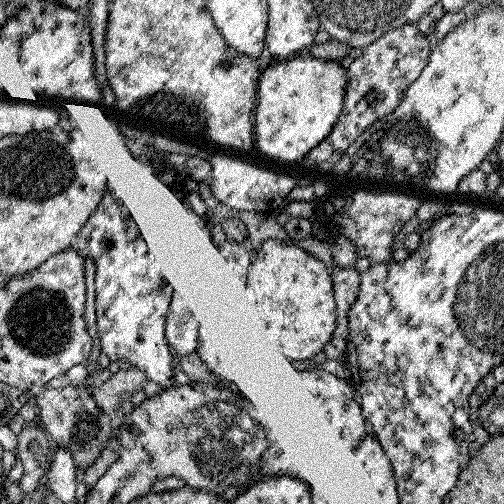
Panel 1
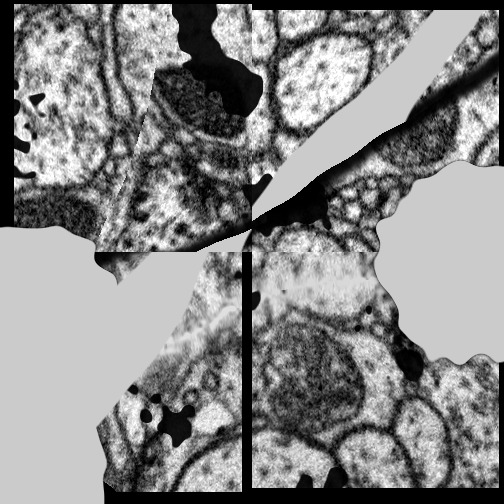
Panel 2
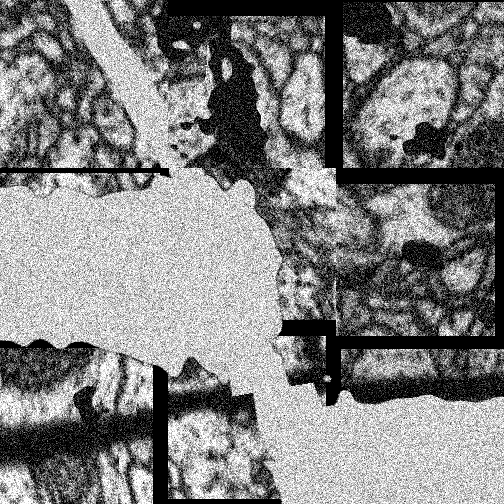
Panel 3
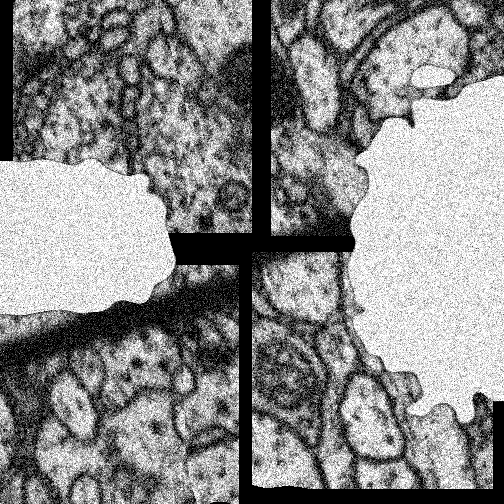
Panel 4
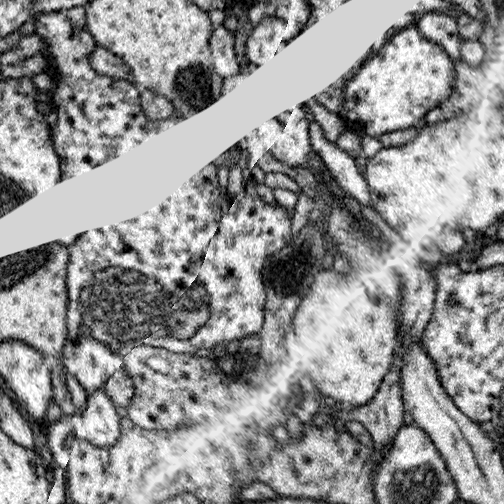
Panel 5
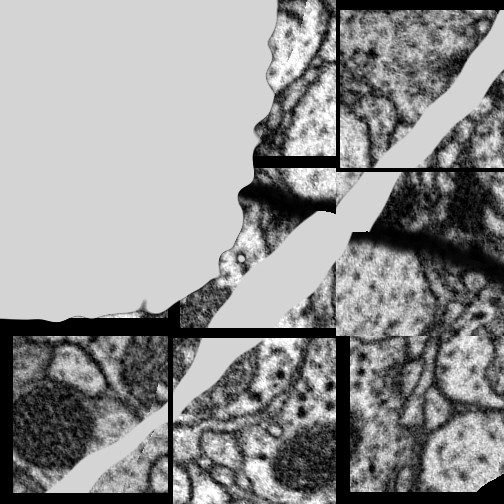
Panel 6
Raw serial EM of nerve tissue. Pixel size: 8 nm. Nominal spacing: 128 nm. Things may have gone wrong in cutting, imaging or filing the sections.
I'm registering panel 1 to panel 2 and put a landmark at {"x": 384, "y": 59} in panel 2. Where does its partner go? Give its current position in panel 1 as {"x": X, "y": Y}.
{"x": 373, "y": 84}

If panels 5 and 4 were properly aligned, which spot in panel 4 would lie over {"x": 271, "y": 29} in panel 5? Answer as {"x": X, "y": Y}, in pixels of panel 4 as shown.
{"x": 344, "y": 10}

